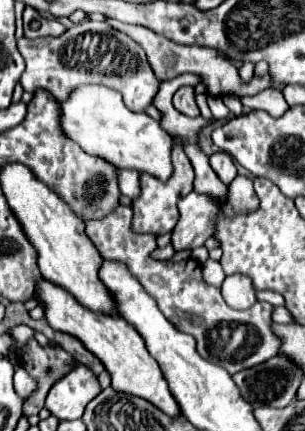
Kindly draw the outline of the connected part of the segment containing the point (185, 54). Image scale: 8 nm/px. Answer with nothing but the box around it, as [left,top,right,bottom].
[108,20,284,96]

